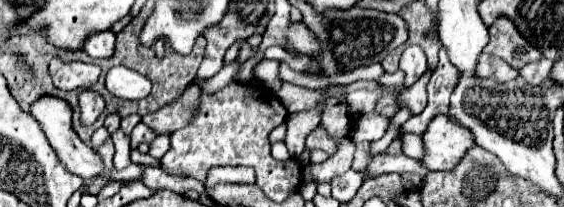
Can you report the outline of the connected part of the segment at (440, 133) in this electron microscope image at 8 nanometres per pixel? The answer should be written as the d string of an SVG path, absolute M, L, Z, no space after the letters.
M437 115L425 129L423 135L425 155L421 157L423 167L429 171L449 171L453 169L465 151L475 145L473 135L457 123L449 123L445 115Z

